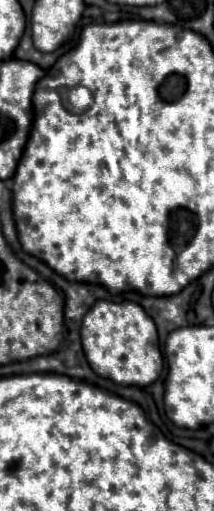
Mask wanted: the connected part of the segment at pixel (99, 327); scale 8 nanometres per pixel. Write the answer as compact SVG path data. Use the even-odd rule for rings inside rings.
M97 300L83 318L81 344L93 372L123 386L149 386L163 370L155 322L137 302Z

